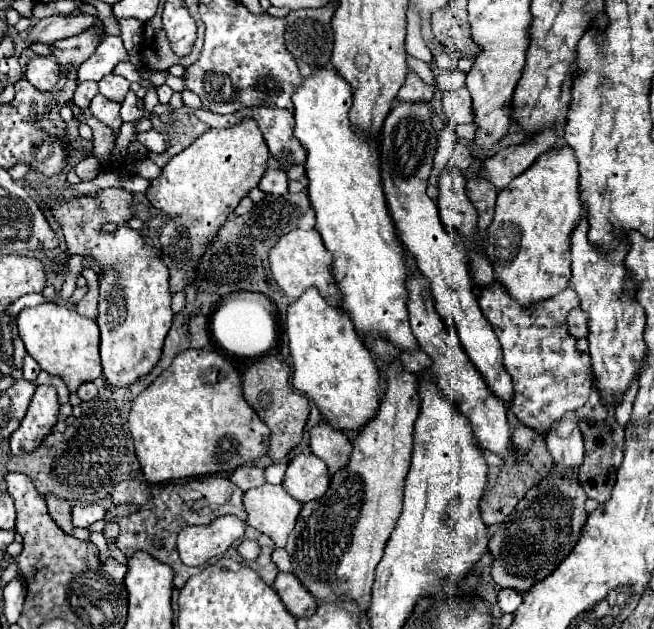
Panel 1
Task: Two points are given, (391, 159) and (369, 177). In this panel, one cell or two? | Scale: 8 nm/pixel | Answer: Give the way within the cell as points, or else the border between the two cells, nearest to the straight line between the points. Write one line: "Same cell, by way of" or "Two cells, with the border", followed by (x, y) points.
Two cells, with the border (379, 145), (381, 183), (383, 184), (383, 191), (387, 207), (389, 208), (389, 215), (393, 218), (395, 229), (403, 247)

